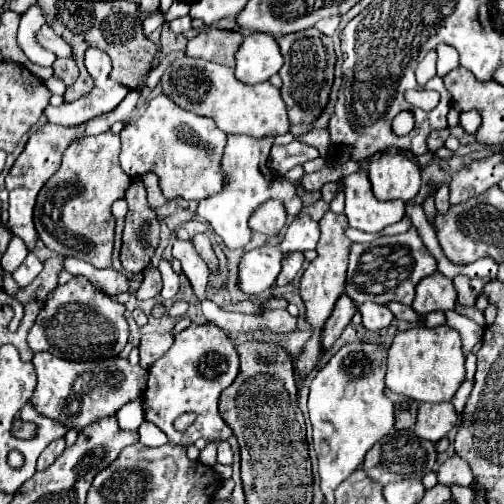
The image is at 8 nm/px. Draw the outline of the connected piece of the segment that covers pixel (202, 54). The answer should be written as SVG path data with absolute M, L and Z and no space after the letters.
M210 26L188 42L186 56L234 66L236 52L238 52L238 46L242 44L242 38L244 34L236 30L220 30L216 26Z

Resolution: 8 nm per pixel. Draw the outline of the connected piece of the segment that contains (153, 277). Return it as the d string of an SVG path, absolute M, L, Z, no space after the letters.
M148 266L146 270L142 270L142 276L144 278L142 278L142 284L140 284L138 292L136 292L136 298L138 300L148 300L148 298L154 298L156 294L160 294L160 290L162 290L160 272L156 268Z

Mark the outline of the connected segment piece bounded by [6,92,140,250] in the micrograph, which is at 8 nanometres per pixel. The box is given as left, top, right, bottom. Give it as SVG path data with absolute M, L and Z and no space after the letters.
M128 92L128 96L122 100L122 104L116 110L112 110L110 114L104 114L100 118L94 118L94 120L90 120L86 124L72 126L72 128L48 124L48 126L44 126L44 128L40 128L40 130L36 130L36 132L30 134L30 140L28 140L24 152L18 156L18 160L14 162L12 170L6 176L6 190L10 194L10 200L8 200L10 208L8 208L8 220L6 220L6 224L10 226L10 230L14 230L14 234L18 234L26 242L28 250L32 250L34 240L38 238L34 222L32 222L32 210L34 210L34 204L36 204L36 196L38 196L40 188L46 184L46 178L50 178L58 170L64 148L72 140L76 140L76 138L94 136L94 134L102 134L102 132L110 130L110 126L114 122L126 122L130 118L130 114L134 112L136 104L138 104L138 98L140 98L138 92Z

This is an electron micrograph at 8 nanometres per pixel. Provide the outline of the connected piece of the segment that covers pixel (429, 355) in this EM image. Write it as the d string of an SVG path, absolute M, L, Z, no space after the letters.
M414 326L398 332L388 350L386 386L418 402L450 402L464 382L464 354L460 336L450 326Z

